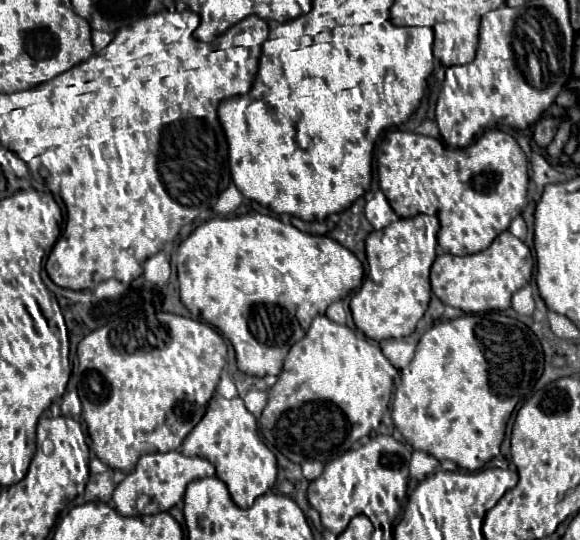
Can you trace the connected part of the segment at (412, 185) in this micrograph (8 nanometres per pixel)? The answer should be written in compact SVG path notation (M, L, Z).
M391 130L381 138L375 156L377 156L379 186L385 198L389 200L391 208L395 210L395 214L401 218L413 218L417 214L435 214L440 222L438 244L447 254L465 256L485 250L497 234L509 228L511 220L519 216L521 210L528 204L527 158L517 146L517 142L501 130L485 130L475 144L463 150L445 148L439 140L415 132Z

